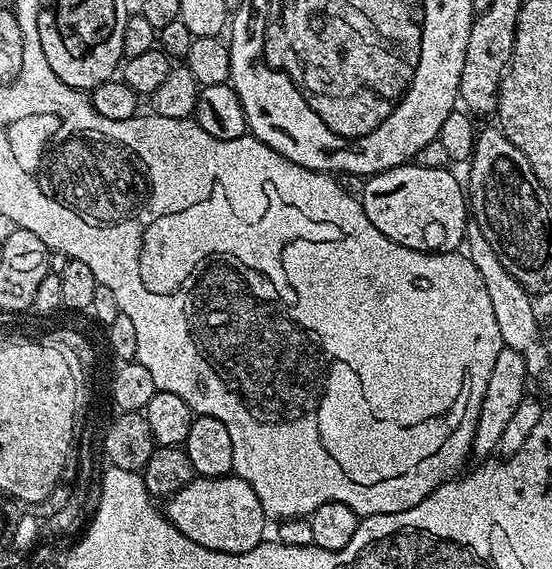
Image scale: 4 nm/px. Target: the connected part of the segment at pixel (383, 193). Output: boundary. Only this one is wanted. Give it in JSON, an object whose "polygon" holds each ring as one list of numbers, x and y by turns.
{"polygon":[[414,162,367,177,362,195,364,213,386,238,419,252,450,252,466,240,470,205,465,189,448,168,423,168]]}

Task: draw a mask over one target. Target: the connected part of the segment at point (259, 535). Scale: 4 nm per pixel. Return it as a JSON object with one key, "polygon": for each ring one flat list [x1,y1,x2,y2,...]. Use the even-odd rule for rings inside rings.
{"polygon":[[235,474,226,476,201,476,189,482,185,488,167,497,166,520,186,538,198,546,206,546,211,552,249,552,265,539,266,515,258,495]]}

